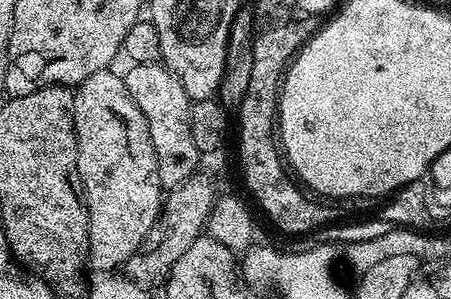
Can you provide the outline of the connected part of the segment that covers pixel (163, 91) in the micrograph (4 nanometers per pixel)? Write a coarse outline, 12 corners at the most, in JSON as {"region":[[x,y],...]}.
{"region":[[164,64],[124,70],[151,135],[162,190],[203,161],[193,106]]}

